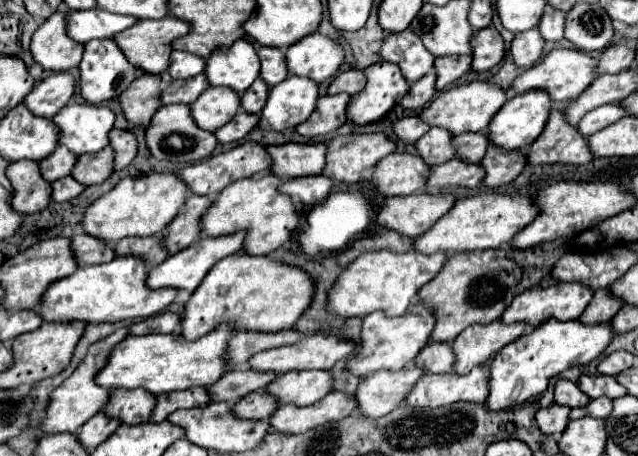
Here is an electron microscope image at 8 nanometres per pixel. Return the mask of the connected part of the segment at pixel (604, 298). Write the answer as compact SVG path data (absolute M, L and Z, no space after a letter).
M603 287L603 289L597 289L595 291L591 303L587 305L587 309L579 317L579 321L583 321L583 323L603 323L603 321L611 321L613 315L619 309L621 309L619 297L615 297L613 293L607 291L607 287Z

